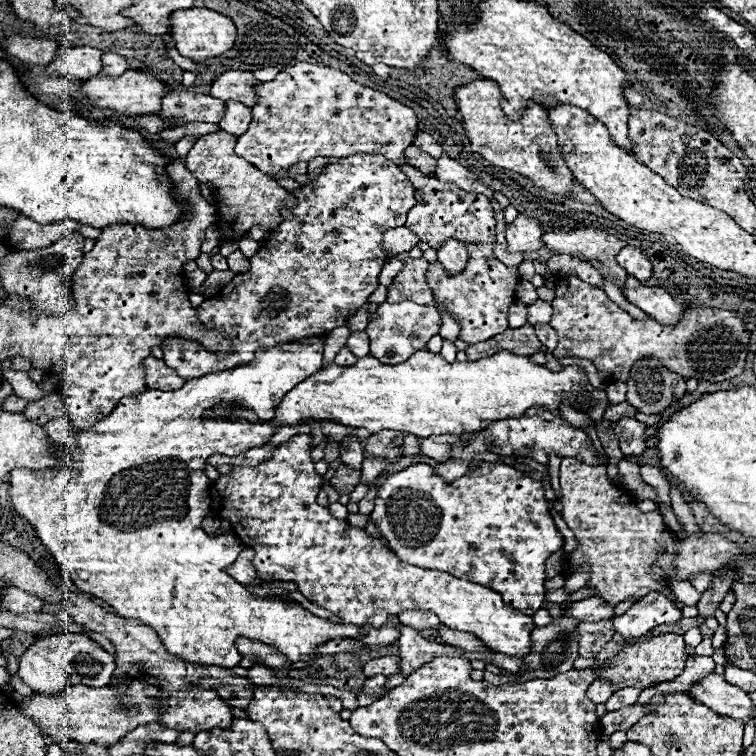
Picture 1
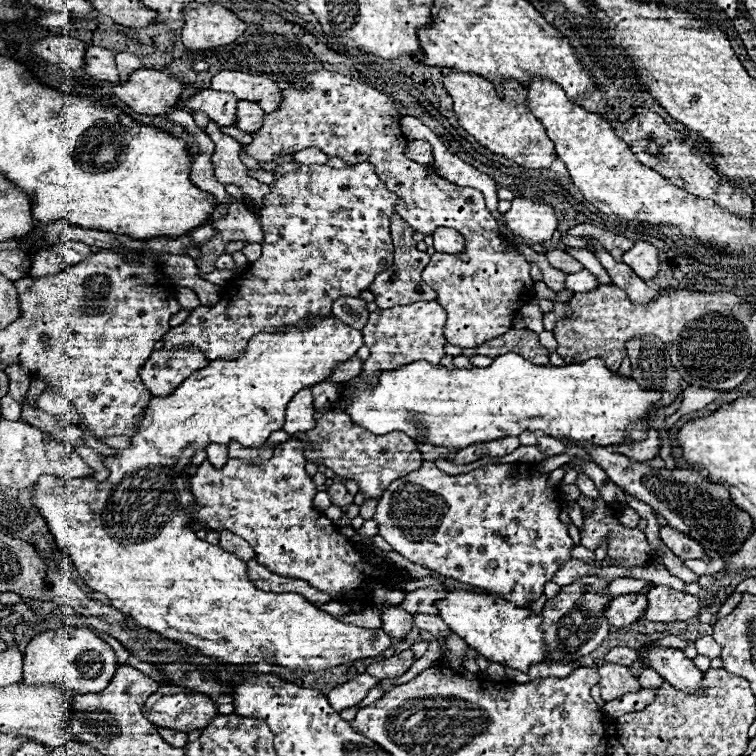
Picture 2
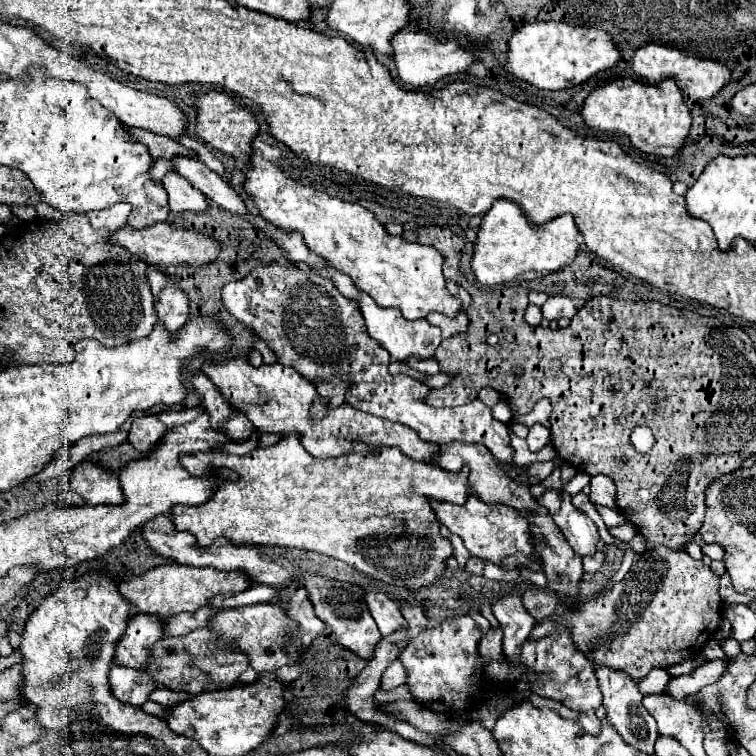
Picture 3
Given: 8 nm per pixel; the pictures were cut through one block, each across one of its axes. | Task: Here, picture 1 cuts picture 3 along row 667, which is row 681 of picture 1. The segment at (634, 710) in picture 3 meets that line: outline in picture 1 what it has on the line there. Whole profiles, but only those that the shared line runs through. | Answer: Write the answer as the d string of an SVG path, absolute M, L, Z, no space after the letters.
M594 680L592 684L590 684L590 688L588 688L588 698L594 702L594 704L604 704L612 694L614 694L614 686L610 684L610 682L606 682L606 680Z

